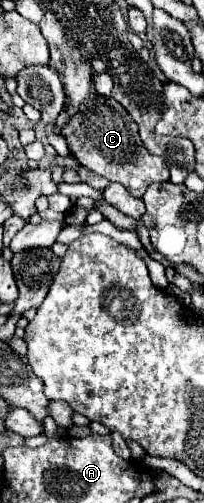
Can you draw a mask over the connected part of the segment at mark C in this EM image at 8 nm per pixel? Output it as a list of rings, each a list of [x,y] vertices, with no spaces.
[[[93,91],[93,97],[83,103],[79,113],[63,127],[63,135],[69,139],[71,155],[79,161],[79,165],[89,171],[107,177],[109,181],[125,185],[133,197],[141,199],[151,183],[169,181],[169,169],[161,157],[153,157],[145,151],[141,143],[137,123],[127,115],[127,111],[115,101],[105,99]]]

